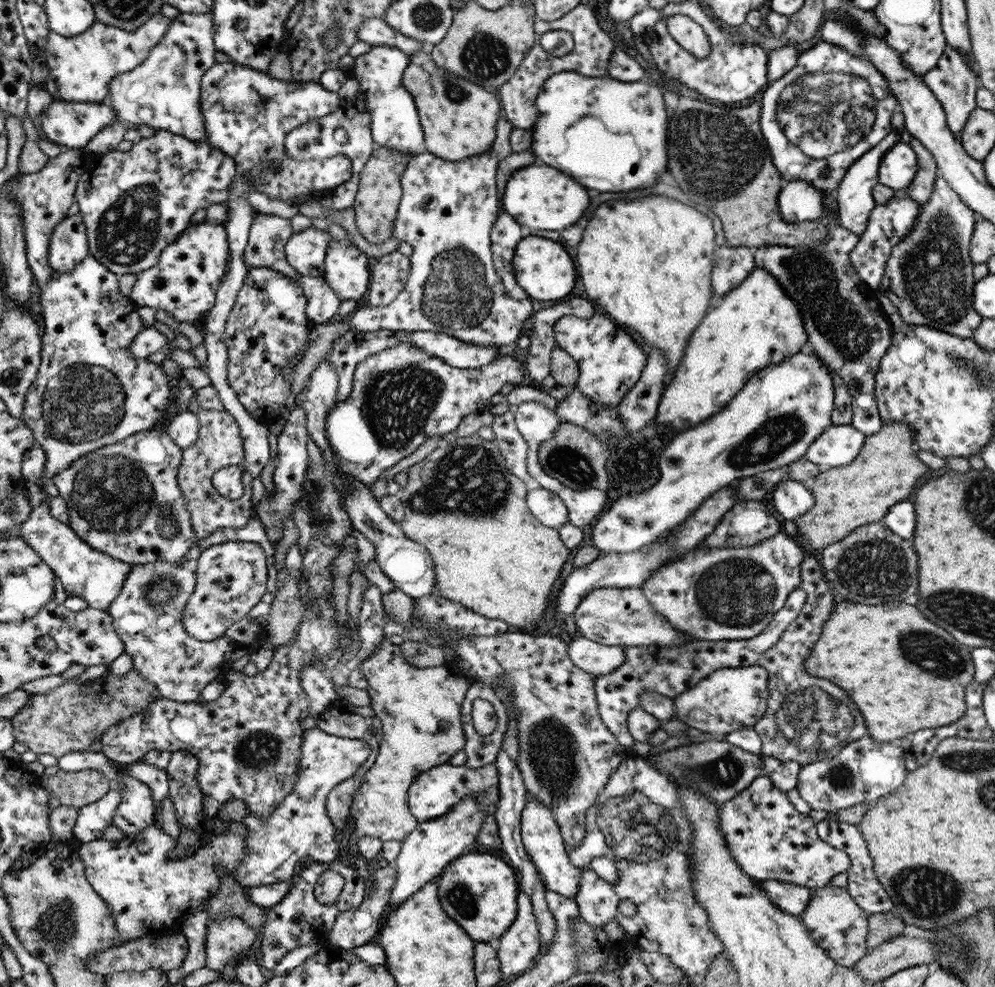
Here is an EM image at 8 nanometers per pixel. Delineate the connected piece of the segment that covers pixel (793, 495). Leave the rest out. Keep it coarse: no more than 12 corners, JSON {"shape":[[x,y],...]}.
{"shape":[[785,478],[772,490],[774,510],[796,520],[814,506],[812,492]]}

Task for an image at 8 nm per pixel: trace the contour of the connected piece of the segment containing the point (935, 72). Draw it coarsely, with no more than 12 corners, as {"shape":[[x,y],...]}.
{"shape":[[946,45],[922,76],[946,115],[962,132],[977,107],[978,74]]}

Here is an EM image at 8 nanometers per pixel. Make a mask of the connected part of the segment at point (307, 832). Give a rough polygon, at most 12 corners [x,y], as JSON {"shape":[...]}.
{"shape":[[304,732],[300,773],[271,816],[249,813],[244,888],[296,876],[340,846],[327,797],[370,754]]}

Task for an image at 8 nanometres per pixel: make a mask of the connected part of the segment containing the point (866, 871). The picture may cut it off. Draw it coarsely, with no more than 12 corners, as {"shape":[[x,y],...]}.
{"shape":[[825,818],[817,833],[851,864],[847,891],[870,915],[895,906],[856,825]]}

